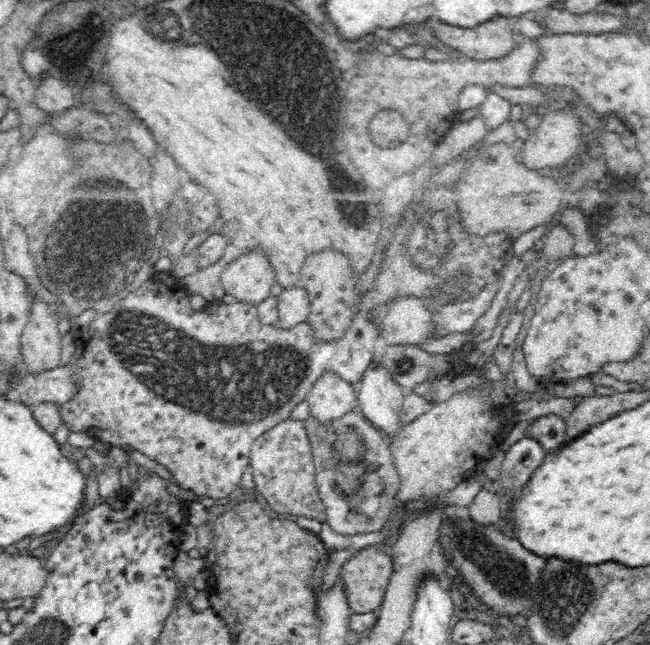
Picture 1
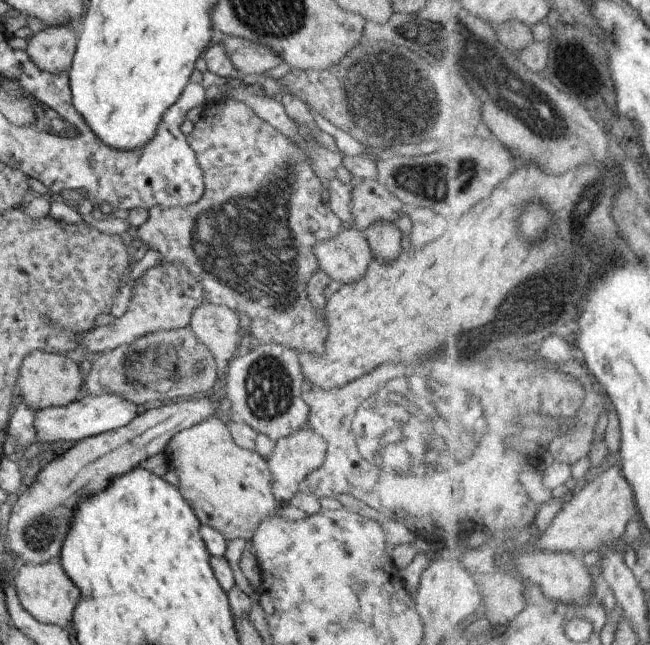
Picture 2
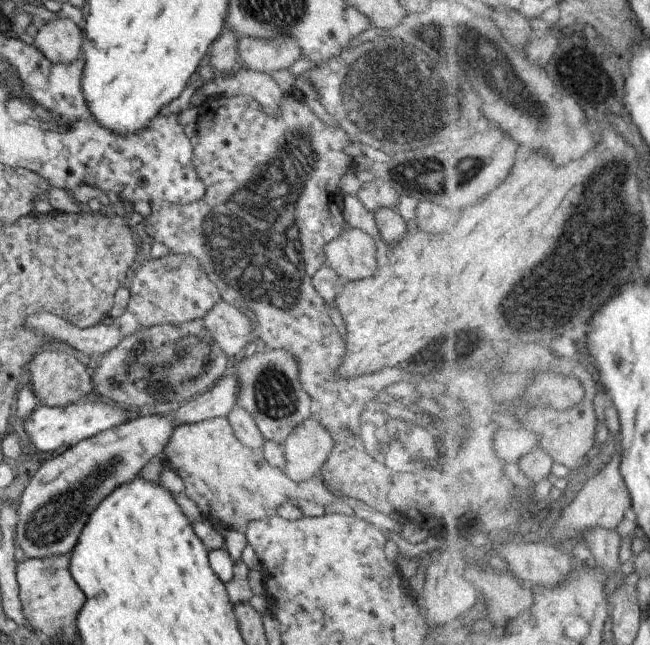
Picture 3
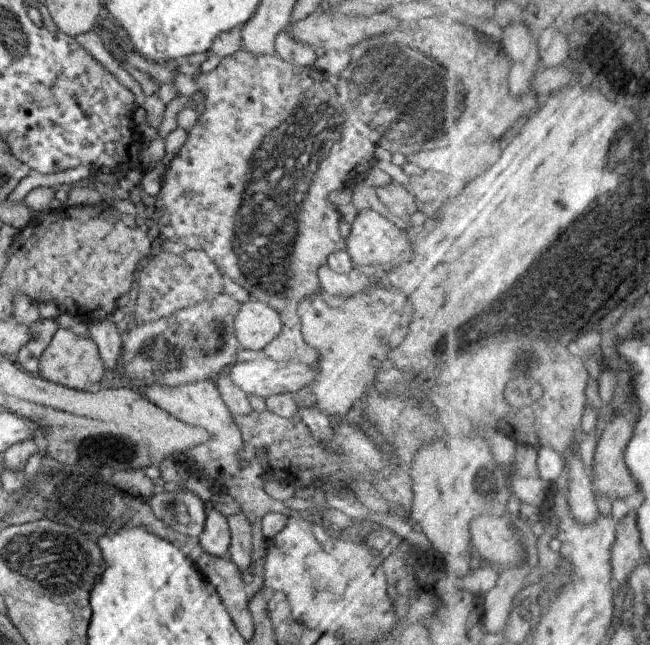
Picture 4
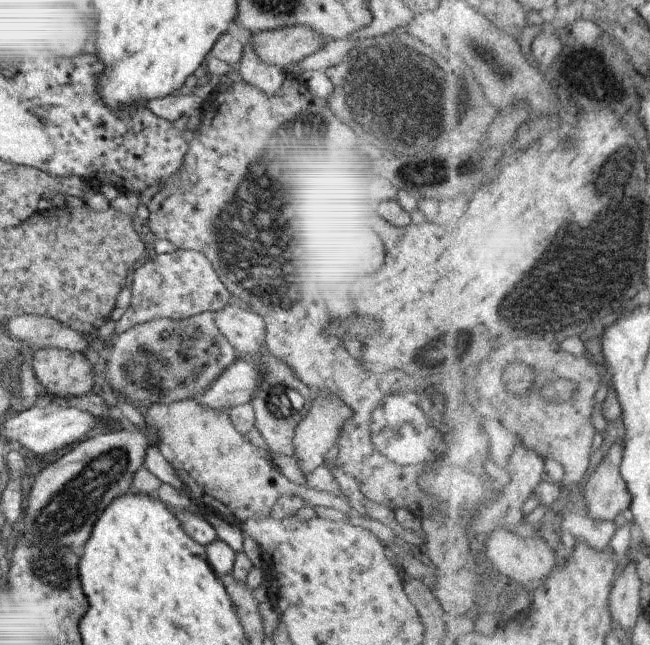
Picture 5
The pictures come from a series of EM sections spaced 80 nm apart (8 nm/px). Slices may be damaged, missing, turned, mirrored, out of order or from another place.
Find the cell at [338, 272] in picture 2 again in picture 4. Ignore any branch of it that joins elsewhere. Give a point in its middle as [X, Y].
[373, 240]

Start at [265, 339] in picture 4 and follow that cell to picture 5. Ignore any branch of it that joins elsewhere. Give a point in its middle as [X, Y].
[244, 331]

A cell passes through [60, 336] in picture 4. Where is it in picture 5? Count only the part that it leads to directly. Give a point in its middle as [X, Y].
[63, 372]

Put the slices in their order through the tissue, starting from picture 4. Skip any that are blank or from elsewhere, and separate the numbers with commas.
4, 1, 5, 3, 2

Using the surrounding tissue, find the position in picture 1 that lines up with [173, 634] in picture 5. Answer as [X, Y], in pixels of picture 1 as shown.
[636, 476]

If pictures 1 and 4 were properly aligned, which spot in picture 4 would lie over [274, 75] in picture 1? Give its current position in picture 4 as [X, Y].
[572, 270]

